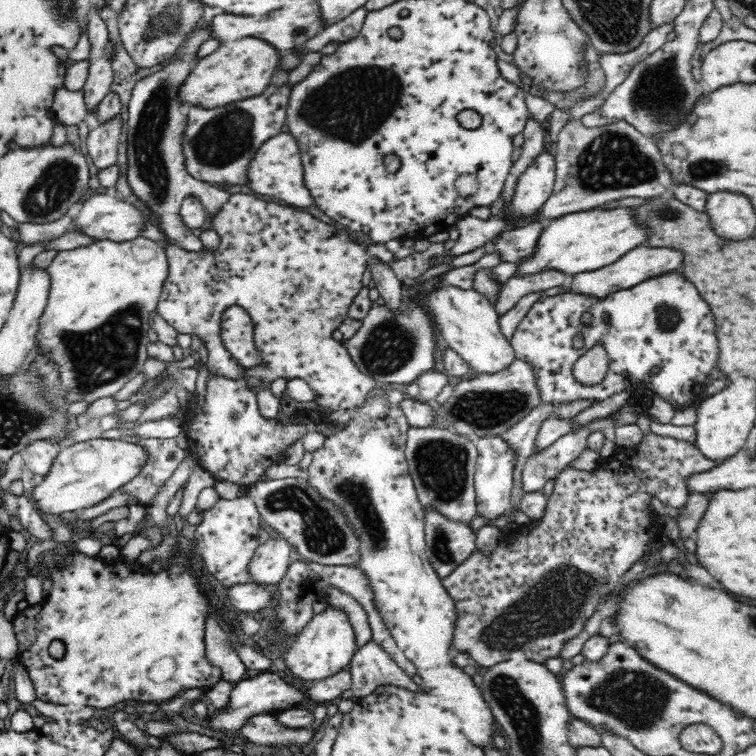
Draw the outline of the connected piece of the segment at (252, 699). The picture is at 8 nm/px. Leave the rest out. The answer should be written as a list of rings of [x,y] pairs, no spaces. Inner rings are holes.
[[[260,672],[259,675],[251,679],[242,679],[233,685],[228,704],[224,708],[210,712],[206,718],[208,728],[212,730],[222,730],[228,733],[240,730],[246,721],[252,716],[262,713],[276,713],[279,710],[302,707],[305,703],[305,693],[296,688],[294,684],[280,678],[276,673]]]

